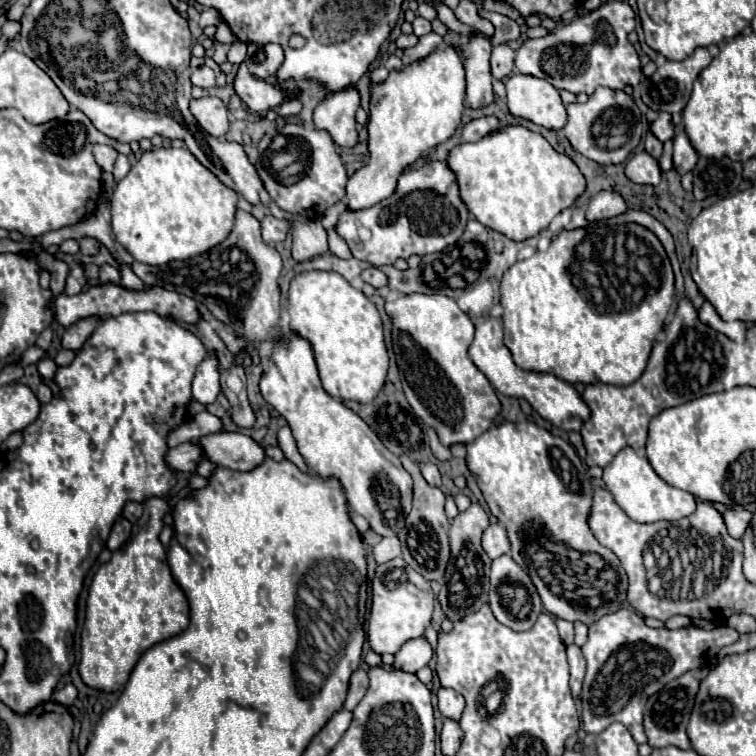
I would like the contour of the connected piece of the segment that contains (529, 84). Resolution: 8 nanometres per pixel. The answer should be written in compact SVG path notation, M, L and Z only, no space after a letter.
M513 73L507 77L505 87L507 107L515 117L529 119L547 129L561 129L565 125L567 111L559 91L551 83L539 77Z

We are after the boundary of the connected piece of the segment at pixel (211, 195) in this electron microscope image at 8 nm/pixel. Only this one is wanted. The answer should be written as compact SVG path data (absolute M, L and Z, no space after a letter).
M187 147L145 151L111 195L115 241L145 265L195 257L219 245L233 227L235 209L237 193L227 189Z

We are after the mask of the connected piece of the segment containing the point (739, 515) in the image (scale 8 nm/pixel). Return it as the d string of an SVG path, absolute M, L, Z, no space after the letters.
M727 509L727 511L721 513L721 515L723 515L723 521L725 521L727 533L729 533L731 537L739 539L739 537L745 533L745 529L747 529L753 513L749 513L747 509Z

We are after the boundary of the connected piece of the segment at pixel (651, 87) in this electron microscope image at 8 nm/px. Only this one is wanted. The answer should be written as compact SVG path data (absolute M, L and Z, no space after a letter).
M705 47L695 49L685 61L665 61L651 77L641 83L641 99L653 111L681 113L689 101L693 81L711 63Z

